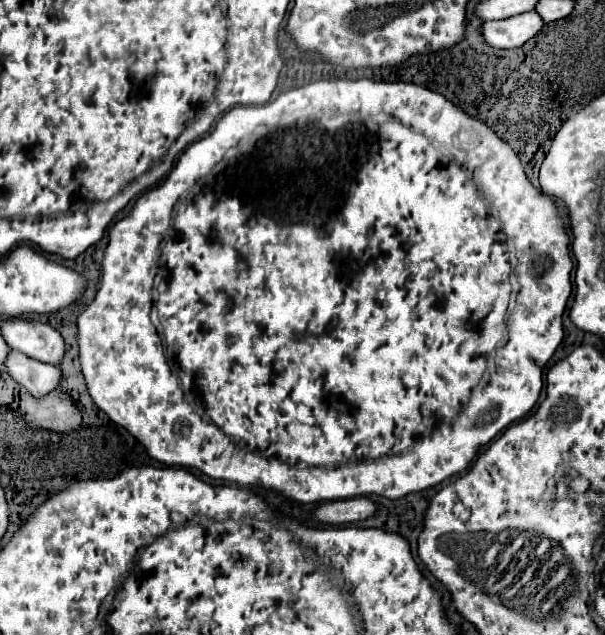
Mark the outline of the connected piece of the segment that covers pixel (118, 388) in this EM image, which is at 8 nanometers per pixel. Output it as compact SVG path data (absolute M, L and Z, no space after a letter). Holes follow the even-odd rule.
M280 74L277 88L266 105L240 106L226 112L209 135L185 149L167 179L145 191L129 217L113 225L105 249L99 291L95 301L87 305L77 319L79 361L95 405L139 439L153 459L165 465L193 467L213 479L233 481L243 487L261 485L263 489L279 491L301 503L325 503L361 495L399 499L435 487L443 479L467 469L481 447L535 407L543 387L543 367L563 339L561 317L571 295L569 273L573 269L567 247L569 237L555 201L529 183L517 153L483 122L459 111L459 107L443 95L413 83L367 78L297 79L295 83L297 87L281 79ZM165 231L169 239L163 247L163 261L169 269L169 279L165 279L159 289L159 319L165 329L167 353L163 353L160 337L149 319L153 307L151 291L159 270L160 245ZM512 274L521 285L521 291L512 291L509 283ZM511 292L517 305L515 313L509 317L509 339L495 353L495 373L487 383L479 383L487 371L489 353L503 337L503 321Z

